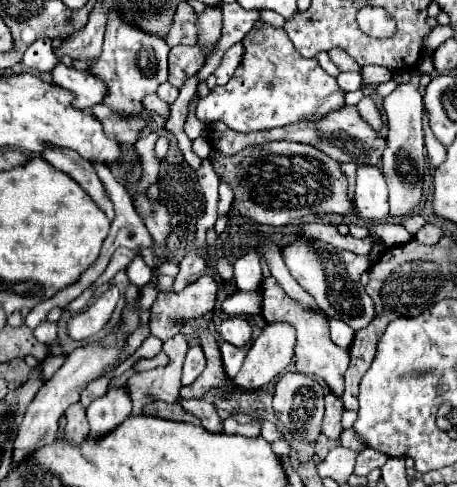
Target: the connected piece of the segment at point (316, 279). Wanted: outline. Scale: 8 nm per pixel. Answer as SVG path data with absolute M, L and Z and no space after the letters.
M297 234L287 244L281 246L281 256L291 276L317 300L319 308L325 314L341 318L353 330L365 328L371 322L371 318L375 316L375 308L363 284L359 282L359 276L371 266L371 254L357 256L349 250L339 250L323 240L307 240Z

